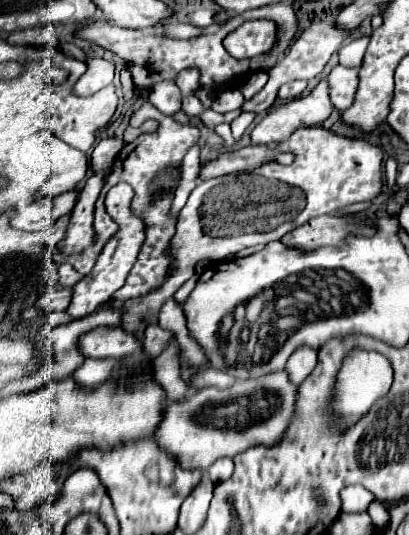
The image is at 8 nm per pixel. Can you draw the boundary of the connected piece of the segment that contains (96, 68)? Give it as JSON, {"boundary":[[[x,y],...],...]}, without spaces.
{"boundary":[[[88,55],[86,65],[88,65],[86,73],[72,87],[72,93],[78,97],[90,97],[96,91],[104,89],[106,85],[110,85],[114,79],[114,63]]]}

